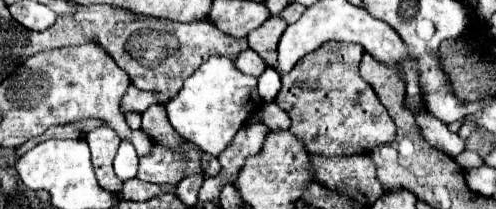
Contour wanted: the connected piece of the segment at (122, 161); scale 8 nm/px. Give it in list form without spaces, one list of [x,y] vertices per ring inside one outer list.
[[[121,142],[113,161],[113,167],[118,178],[126,181],[137,174],[139,157],[132,144]]]

